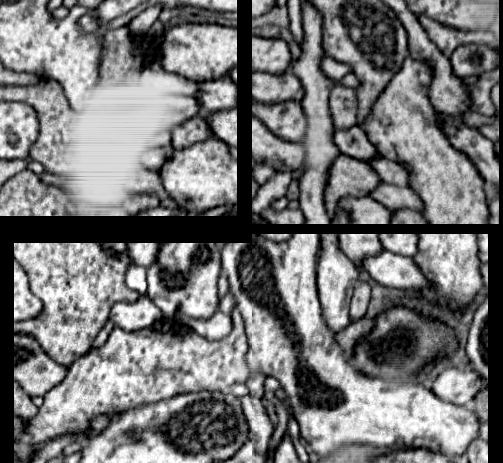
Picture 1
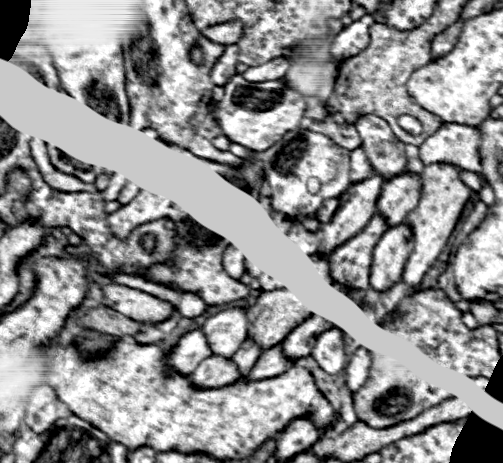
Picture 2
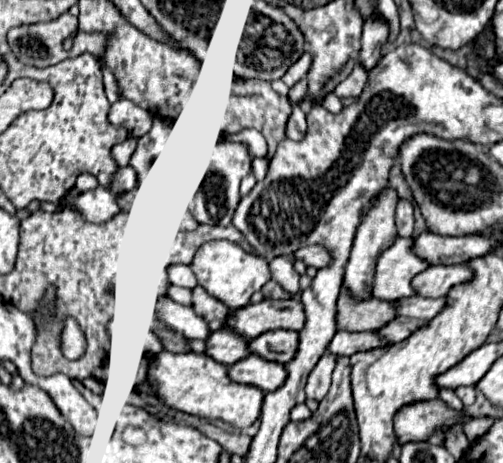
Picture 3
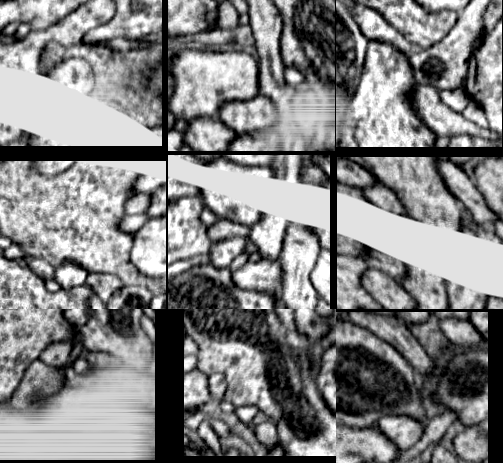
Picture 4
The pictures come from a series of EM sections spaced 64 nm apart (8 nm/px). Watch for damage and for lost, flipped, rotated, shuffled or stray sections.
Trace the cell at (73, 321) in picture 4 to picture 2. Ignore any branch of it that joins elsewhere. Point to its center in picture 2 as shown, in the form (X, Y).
(272, 70)

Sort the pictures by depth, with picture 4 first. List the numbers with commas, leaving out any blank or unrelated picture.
4, 3, 1, 2

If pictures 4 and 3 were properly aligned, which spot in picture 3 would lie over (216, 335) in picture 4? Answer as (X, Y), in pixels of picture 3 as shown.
(287, 183)

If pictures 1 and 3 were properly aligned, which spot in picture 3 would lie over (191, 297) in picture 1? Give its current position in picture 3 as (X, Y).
(218, 164)

